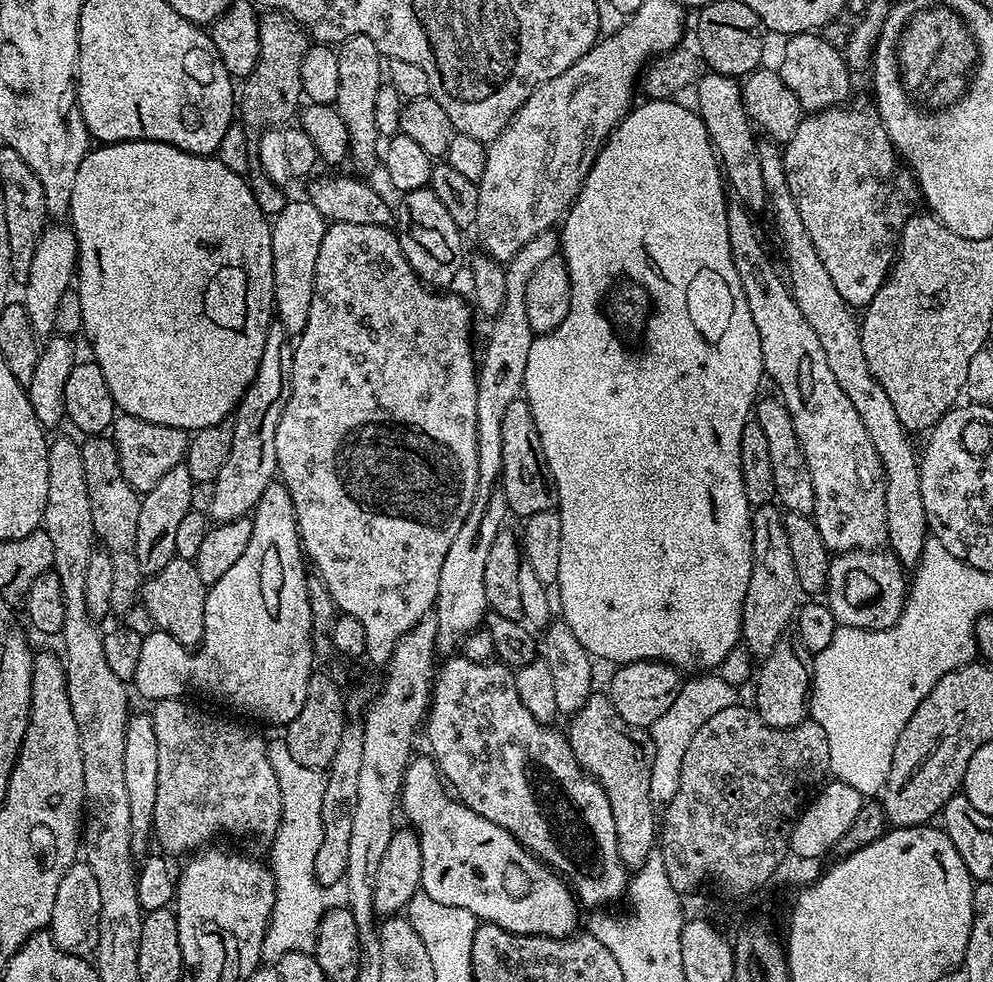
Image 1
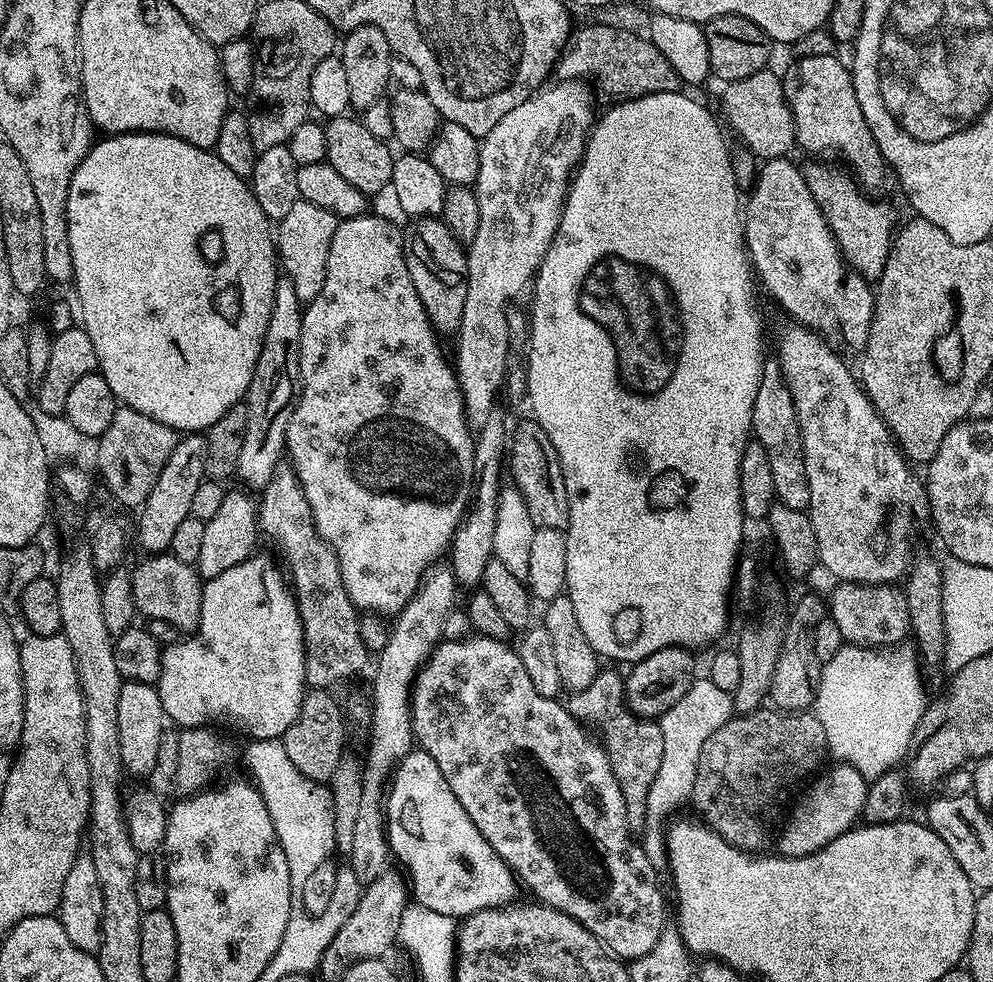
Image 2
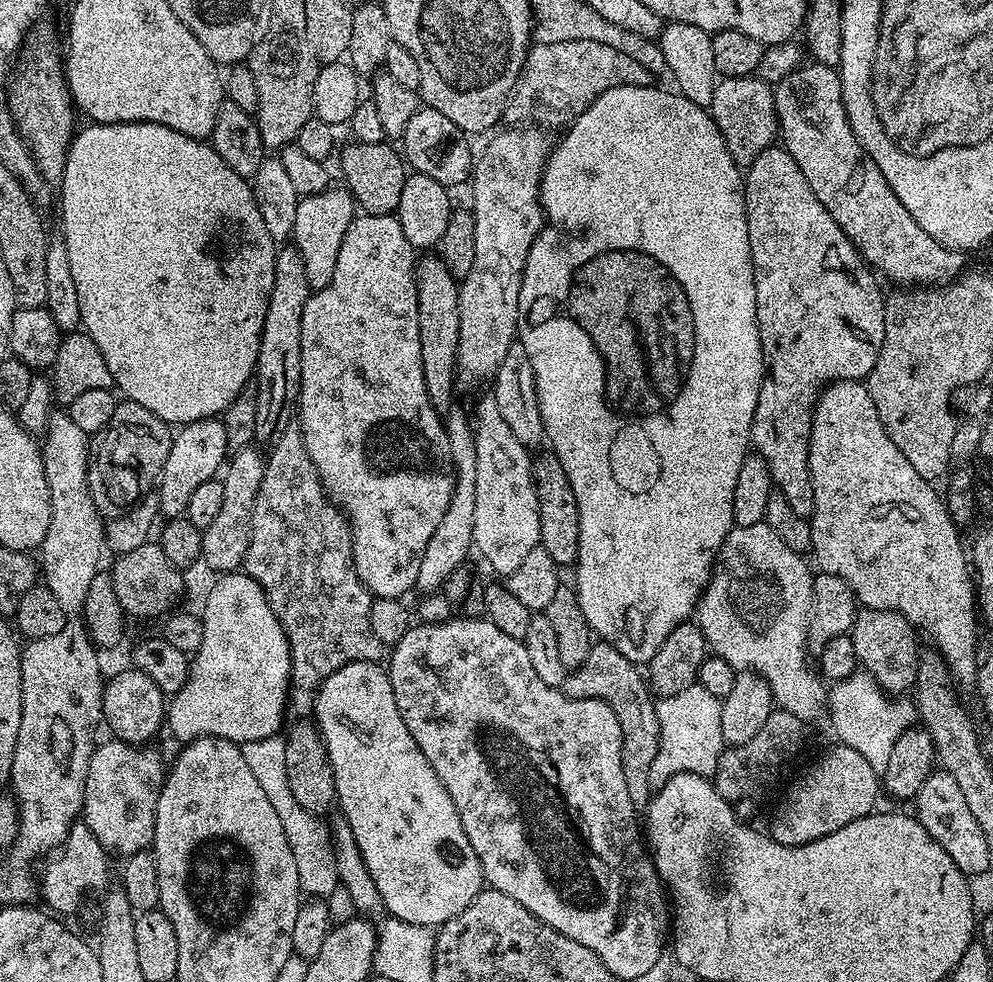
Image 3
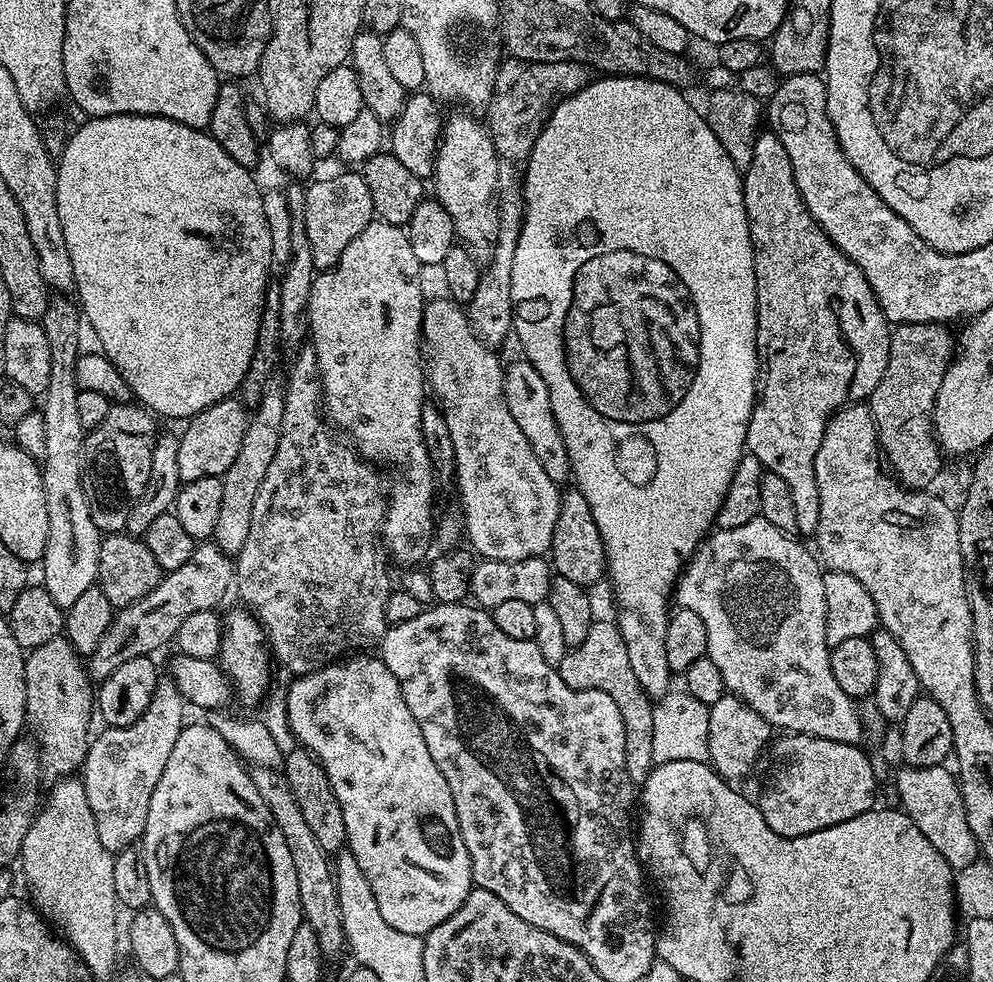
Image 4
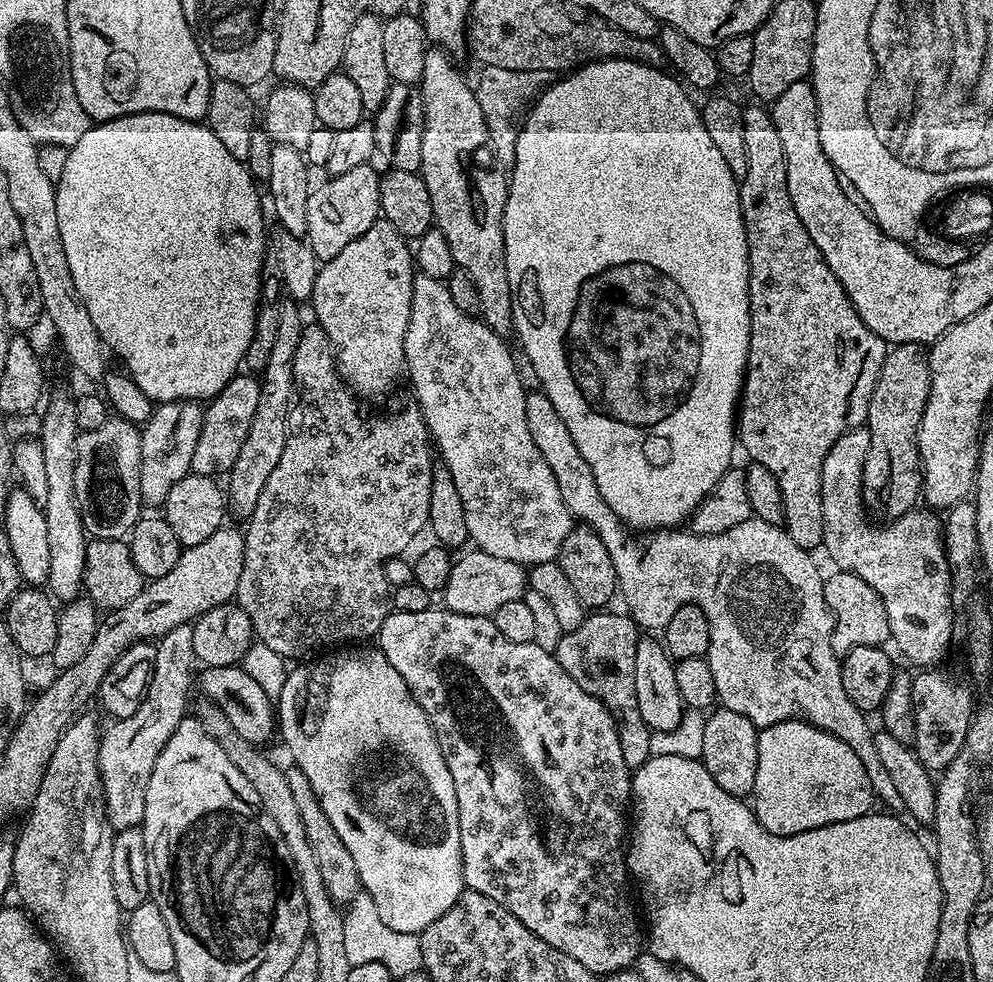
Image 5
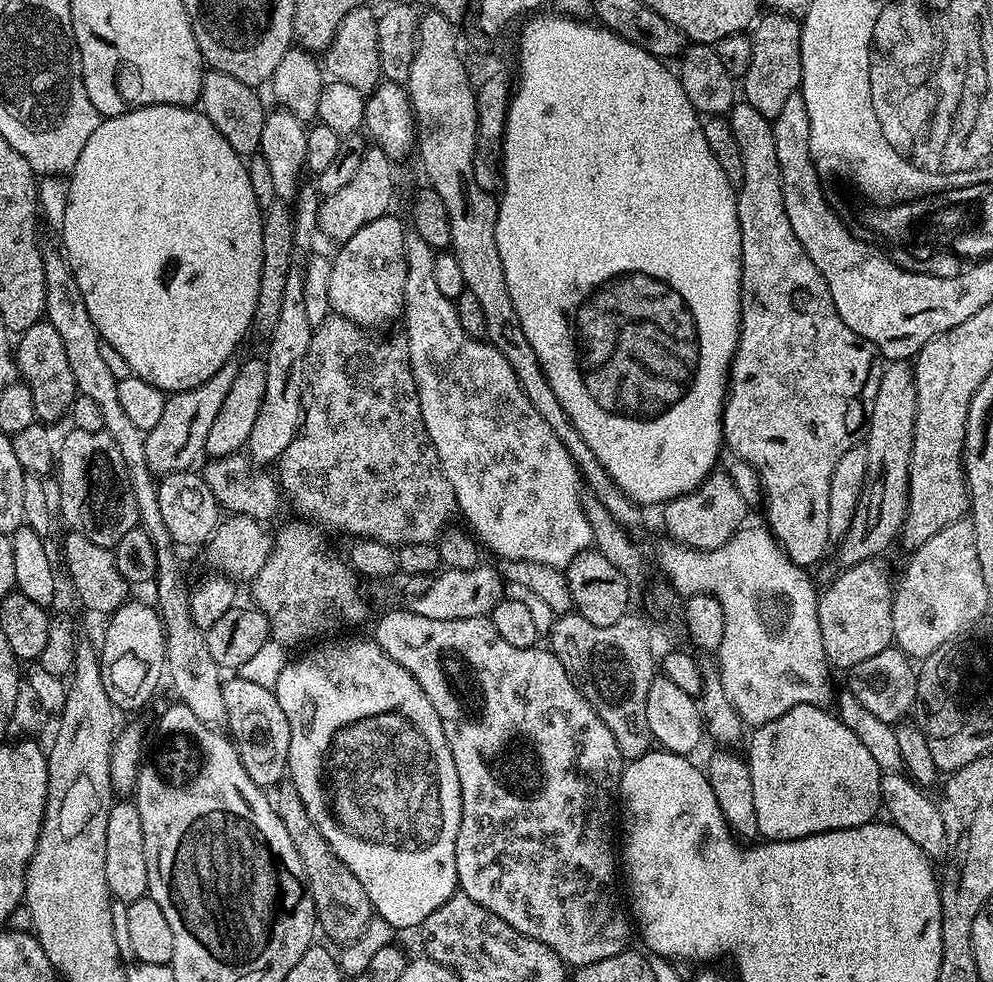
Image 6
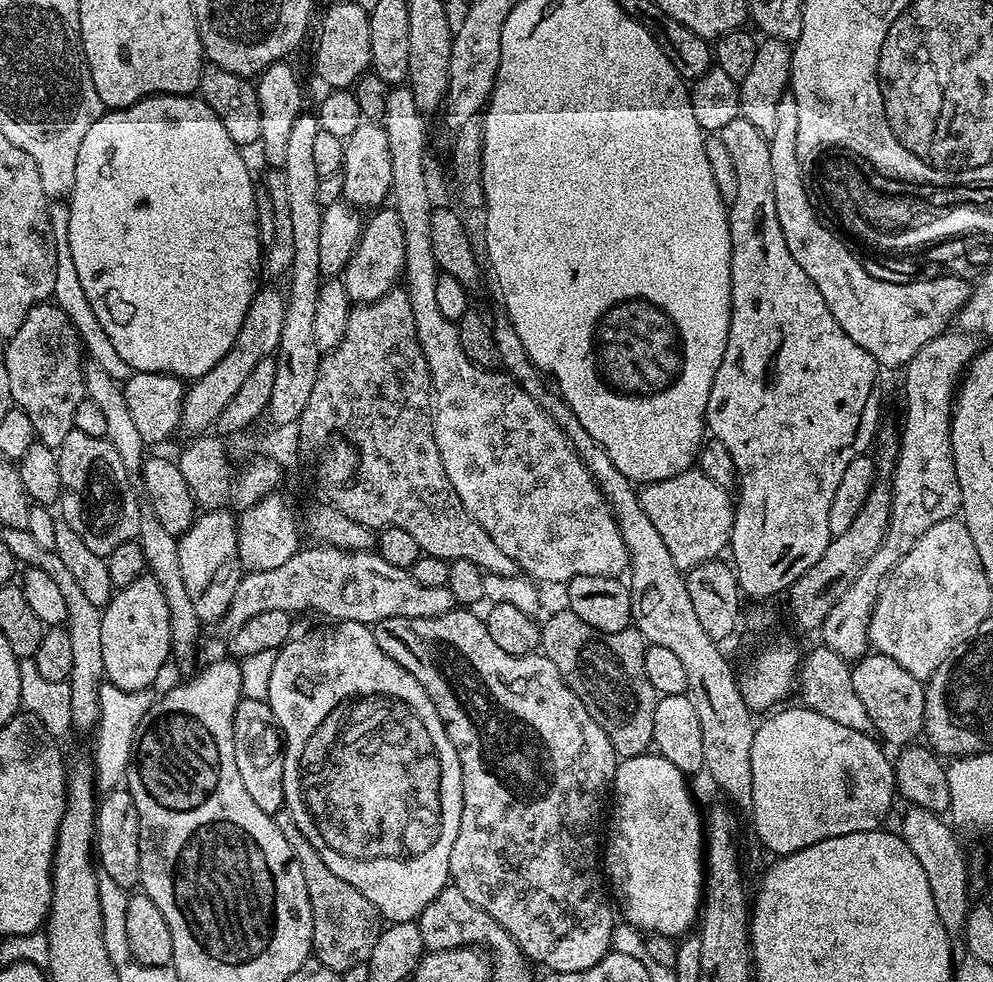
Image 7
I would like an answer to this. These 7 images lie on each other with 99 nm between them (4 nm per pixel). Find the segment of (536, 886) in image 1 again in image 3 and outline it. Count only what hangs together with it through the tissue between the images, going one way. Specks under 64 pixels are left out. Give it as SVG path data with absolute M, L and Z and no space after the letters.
M350 662L338 670L334 670L334 674L330 674L330 678L321 682L320 687L314 693L314 699L316 699L314 723L320 729L320 736L324 740L330 758L334 786L336 787L336 804L338 808L341 808L339 811L342 813L342 817L350 824L350 828L354 832L354 839L358 842L362 858L365 859L366 869L370 872L374 885L377 886L376 894L379 903L382 906L384 903L384 908L388 911L387 915L404 923L439 926L450 918L454 918L454 914L466 910L466 906L470 906L470 902L474 902L476 895L485 887L484 871L478 862L478 854L474 854L474 846L470 846L470 842L466 838L464 827L458 818L458 810L454 806L446 786L442 786L438 774L434 774L434 766L430 766L430 762L426 762L426 754L422 754L422 750L418 750L418 742L414 742L410 730L406 730L406 722L402 722L402 714L398 714L398 702L394 702L394 694L387 671L376 662Z

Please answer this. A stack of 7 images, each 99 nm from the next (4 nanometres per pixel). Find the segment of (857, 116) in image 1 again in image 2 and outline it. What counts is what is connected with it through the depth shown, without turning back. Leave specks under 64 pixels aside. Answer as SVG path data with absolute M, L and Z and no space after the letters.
M812 162L809 168L803 169L804 178L810 188L810 194L818 202L834 238L838 242L841 254L849 268L869 282L879 280L886 266L886 258L892 249L894 227L892 212L884 204L871 200L858 187L851 175L834 168L828 162Z

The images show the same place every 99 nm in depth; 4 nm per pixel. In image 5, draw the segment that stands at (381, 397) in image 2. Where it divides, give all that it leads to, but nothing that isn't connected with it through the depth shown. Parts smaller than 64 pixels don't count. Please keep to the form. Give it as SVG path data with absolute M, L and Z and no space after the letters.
M380 218L350 246L345 246L342 254L323 261L316 275L310 307L315 323L326 330L336 358L336 368L345 384L357 397L384 396L402 376L404 362L404 339L410 322L412 309L412 277L414 275L414 252L409 241L398 234L398 230L387 220Z

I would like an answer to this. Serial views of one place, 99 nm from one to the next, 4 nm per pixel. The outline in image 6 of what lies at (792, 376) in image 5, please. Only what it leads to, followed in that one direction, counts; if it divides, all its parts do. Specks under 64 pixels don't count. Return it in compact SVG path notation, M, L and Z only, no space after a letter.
M737 102L732 105L732 111L727 113L726 119L730 130L734 130L734 142L738 142L738 150L742 154L742 170L744 171L744 177L742 182L738 185L738 191L736 194L736 205L738 206L738 226L740 227L740 233L742 234L742 278L740 279L740 337L736 343L736 353L732 356L732 367L728 369L728 390L724 398L724 444L732 451L731 455L738 460L745 460L750 462L750 466L754 466L754 470L760 475L760 484L764 488L764 498L762 501L762 509L764 508L764 516L766 521L766 527L769 532L772 533L773 538L780 543L780 547L783 548L784 553L787 554L792 561L801 566L809 566L808 564L816 564L824 556L824 551L828 548L830 543L830 477L834 475L834 466L838 466L838 458L842 458L842 454L846 450L857 447L867 437L868 434L868 423L872 417L872 411L874 410L874 398L878 398L878 386L880 385L880 379L884 373L886 367L886 361L883 356L880 355L880 351L877 350L873 344L869 343L868 340L864 340L858 334L854 334L854 330L850 330L850 326L846 326L846 322L842 322L840 315L834 310L834 298L830 298L830 290L826 286L826 278L822 278L822 274L818 274L818 266L814 266L814 262L810 262L810 258L806 254L806 250L802 250L802 244L798 242L798 238L794 238L794 234L790 230L790 218L786 214L786 206L784 205L784 199L782 198L782 174L780 173L780 167L778 166L778 150L774 146L774 130L772 129L772 121L765 118L762 114L758 114L758 110L754 110L754 106L750 106L747 102Z

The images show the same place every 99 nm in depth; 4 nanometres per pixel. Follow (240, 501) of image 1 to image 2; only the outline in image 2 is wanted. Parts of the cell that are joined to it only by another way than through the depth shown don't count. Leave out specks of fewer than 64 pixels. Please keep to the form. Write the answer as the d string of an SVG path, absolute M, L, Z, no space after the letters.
M281 275L274 290L266 338L262 342L262 350L254 366L254 378L250 382L246 397L246 439L242 441L242 454L238 454L236 476L242 483L249 484L244 485L249 489L262 490L266 487L285 459L286 430L296 409L296 401L300 398L301 334L302 302L298 294L294 294L294 282L290 282L288 276Z

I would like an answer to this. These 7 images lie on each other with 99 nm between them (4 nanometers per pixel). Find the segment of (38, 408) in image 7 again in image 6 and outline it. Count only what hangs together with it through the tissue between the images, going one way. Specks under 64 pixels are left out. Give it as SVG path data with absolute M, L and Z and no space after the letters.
M41 320L34 326L19 333L14 344L14 368L19 379L30 390L30 398L34 398L34 410L37 421L48 426L54 425L55 420L60 420L69 415L72 401L76 399L76 383L74 370L70 370L70 361L66 359L66 346L62 346L62 337L58 330L50 326L48 321Z

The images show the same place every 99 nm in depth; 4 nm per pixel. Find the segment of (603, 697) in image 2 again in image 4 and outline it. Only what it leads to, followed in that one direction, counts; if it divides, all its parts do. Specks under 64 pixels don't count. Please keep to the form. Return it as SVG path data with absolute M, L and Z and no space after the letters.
M593 619L586 638L582 638L580 644L569 647L558 671L566 686L578 690L602 690L602 694L610 694L610 698L614 698L614 703L622 713L622 726L626 726L626 770L633 785L643 785L654 767L654 704L651 699L648 701L648 696L644 693L645 685L634 678L630 654L626 654L626 642L620 628L611 619Z

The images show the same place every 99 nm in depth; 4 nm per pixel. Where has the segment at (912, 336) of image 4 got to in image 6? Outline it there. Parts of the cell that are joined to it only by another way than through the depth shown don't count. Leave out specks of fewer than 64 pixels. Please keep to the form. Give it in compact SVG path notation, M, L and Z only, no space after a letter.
M892 362L885 367L880 379L878 398L874 398L874 410L868 423L866 478L862 494L847 532L838 540L844 568L883 557L883 552L892 543L897 543L900 530L904 527L908 509L910 450L916 417L916 383L912 369L911 363Z

